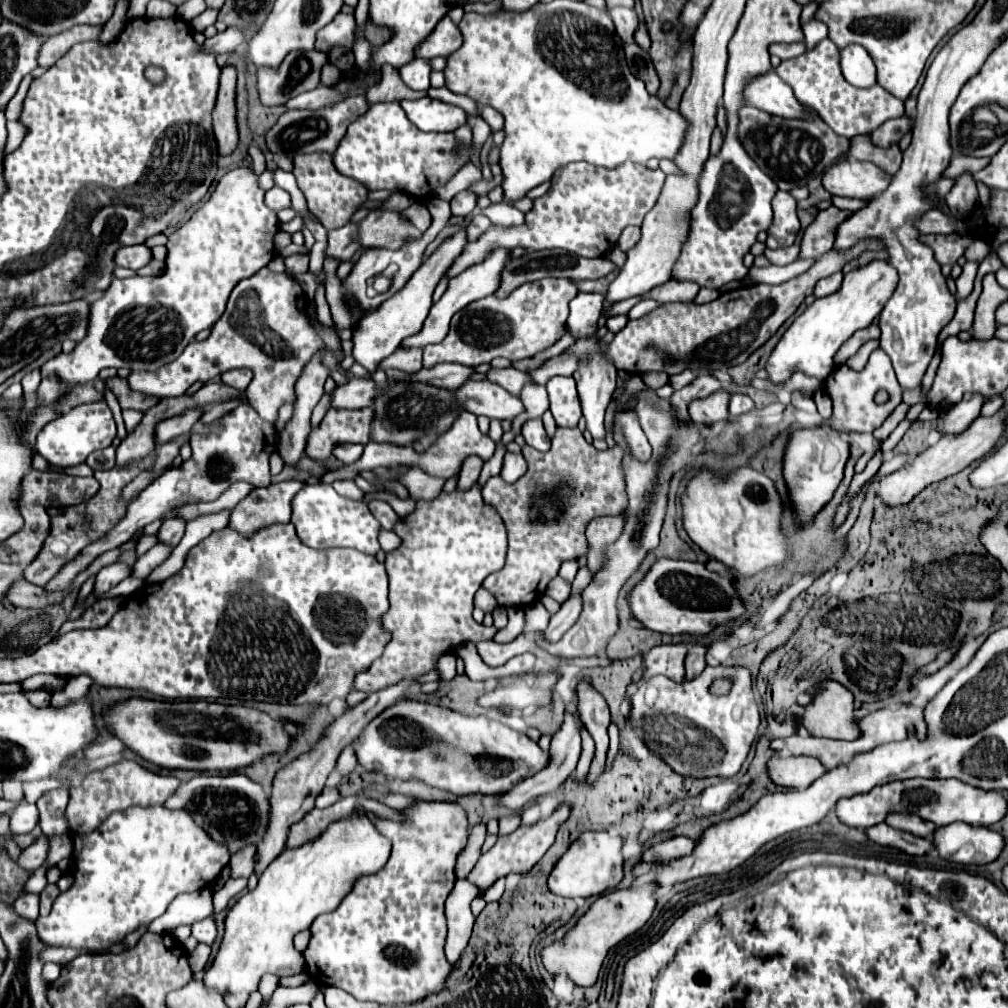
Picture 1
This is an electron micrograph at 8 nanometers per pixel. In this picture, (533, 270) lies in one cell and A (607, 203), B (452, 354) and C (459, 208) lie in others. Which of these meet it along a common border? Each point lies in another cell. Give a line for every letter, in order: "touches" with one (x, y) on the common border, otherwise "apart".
A: touches (567, 251)
B: touches (532, 282)
C: apart

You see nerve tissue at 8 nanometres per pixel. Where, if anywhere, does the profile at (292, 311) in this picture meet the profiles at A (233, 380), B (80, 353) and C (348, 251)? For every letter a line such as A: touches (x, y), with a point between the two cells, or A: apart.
A: touches (244, 368)
B: touches (232, 290)
C: apart

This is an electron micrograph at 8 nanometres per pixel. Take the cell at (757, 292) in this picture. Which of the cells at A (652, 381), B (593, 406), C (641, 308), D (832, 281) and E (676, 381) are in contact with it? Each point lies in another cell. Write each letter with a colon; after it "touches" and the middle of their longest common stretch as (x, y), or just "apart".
A: touches (656, 371)
B: touches (609, 358)
C: touches (644, 315)
D: touches (823, 278)
E: touches (683, 370)

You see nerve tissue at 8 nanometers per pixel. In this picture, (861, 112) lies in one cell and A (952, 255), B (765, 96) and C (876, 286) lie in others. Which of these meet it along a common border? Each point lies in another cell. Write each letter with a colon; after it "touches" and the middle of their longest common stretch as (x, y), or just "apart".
A: apart
B: touches (789, 87)
C: apart

